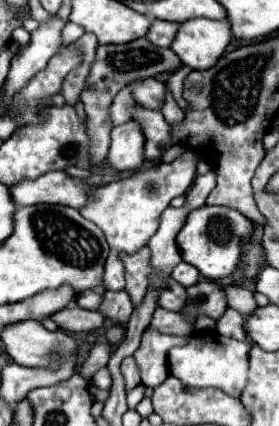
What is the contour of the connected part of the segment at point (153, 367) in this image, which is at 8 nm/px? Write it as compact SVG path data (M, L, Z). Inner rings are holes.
M147 326L141 336L141 344L139 344L137 352L133 354L139 364L139 370L141 370L141 382L151 388L159 386L169 376L167 350L171 346L185 344L185 342L187 342L187 338L167 336L167 334L161 334L159 330Z

